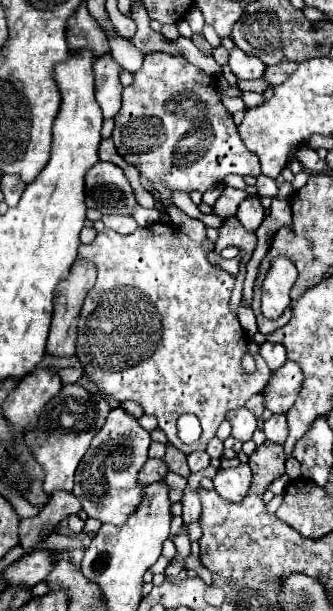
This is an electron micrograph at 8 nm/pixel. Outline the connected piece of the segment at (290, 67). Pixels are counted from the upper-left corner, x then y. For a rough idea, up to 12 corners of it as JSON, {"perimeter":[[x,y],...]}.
{"perimeter":[[295,61],[269,65],[265,79],[271,85],[281,85],[293,71]]}

